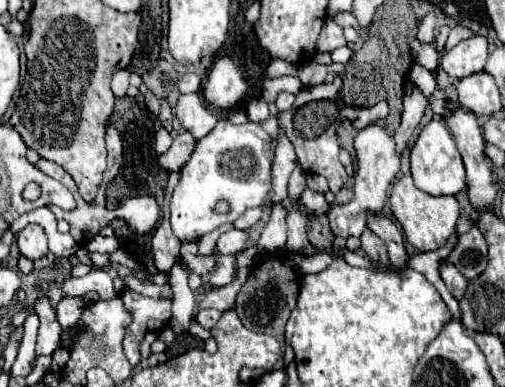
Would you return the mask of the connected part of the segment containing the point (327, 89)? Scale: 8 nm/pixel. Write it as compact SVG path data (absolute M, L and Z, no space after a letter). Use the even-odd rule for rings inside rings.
M337 76L335 80L333 80L333 84L319 84L319 86L311 86L311 88L303 88L305 92L307 92L307 96L311 98L311 100L307 100L307 102L313 102L313 100L335 100L335 102L339 102L339 90L341 90L341 78Z

